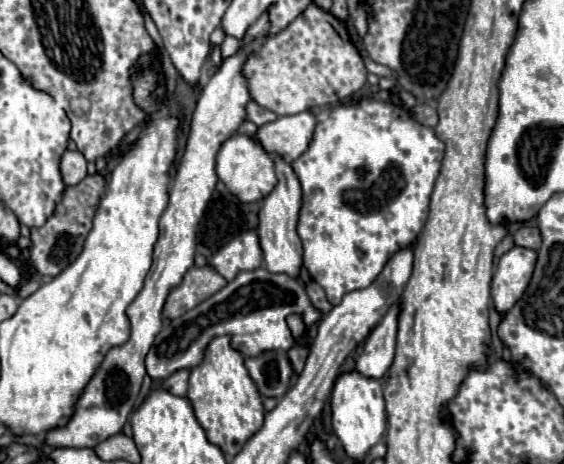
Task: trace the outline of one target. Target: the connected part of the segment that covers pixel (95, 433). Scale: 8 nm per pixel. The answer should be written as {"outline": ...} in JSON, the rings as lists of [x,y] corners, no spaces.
{"outline":[[[260,16],[258,22],[246,32],[242,44],[244,48],[232,56],[226,58],[220,66],[220,70],[210,78],[206,88],[200,92],[196,112],[192,116],[192,128],[188,134],[184,156],[178,164],[178,174],[170,188],[170,202],[166,212],[160,220],[160,238],[154,248],[154,262],[146,276],[142,292],[136,296],[136,300],[128,306],[126,316],[130,320],[130,338],[122,346],[110,348],[104,356],[100,368],[92,376],[92,380],[86,384],[82,394],[76,400],[74,414],[68,420],[66,426],[52,428],[46,432],[44,442],[48,446],[74,446],[74,448],[94,448],[98,442],[122,432],[122,426],[128,420],[128,414],[132,412],[136,398],[142,388],[142,380],[146,376],[146,354],[150,346],[154,344],[154,338],[162,330],[162,310],[166,304],[166,298],[178,282],[182,282],[188,268],[194,266],[194,248],[196,248],[196,228],[198,222],[206,210],[208,200],[212,198],[214,186],[218,182],[216,176],[216,154],[226,138],[236,134],[238,126],[246,118],[246,104],[250,100],[250,92],[246,88],[246,80],[242,76],[242,62],[248,58],[250,48],[268,38],[268,16]]]}

